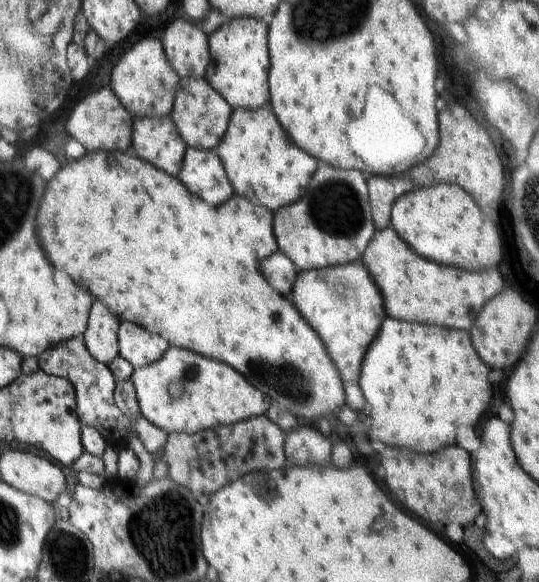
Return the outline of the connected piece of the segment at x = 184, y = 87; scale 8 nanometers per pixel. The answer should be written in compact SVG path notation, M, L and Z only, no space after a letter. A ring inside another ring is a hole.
M185 77L179 80L179 88L175 94L169 118L173 120L173 124L188 147L211 150L217 148L217 144L227 132L232 111L229 102L223 96L219 96L209 86L207 80Z

